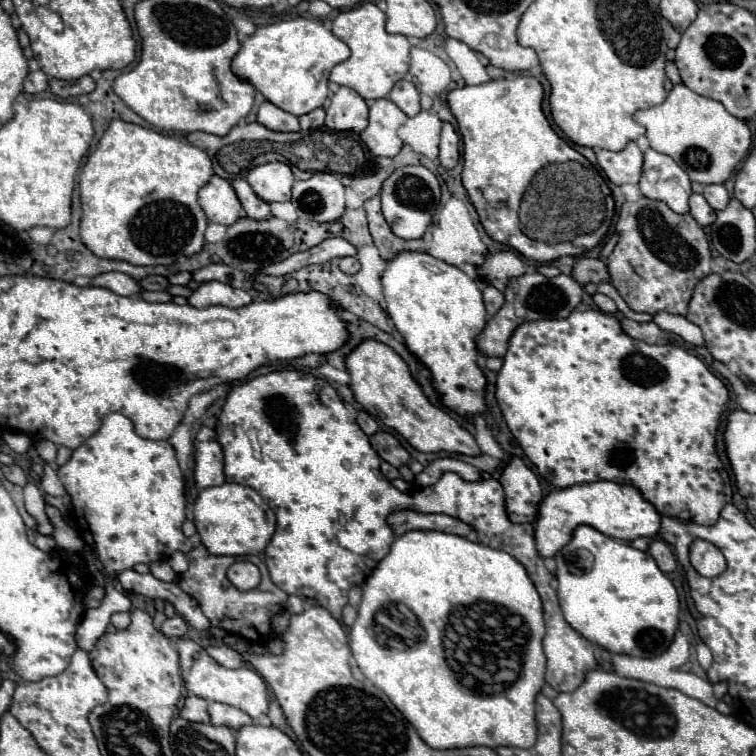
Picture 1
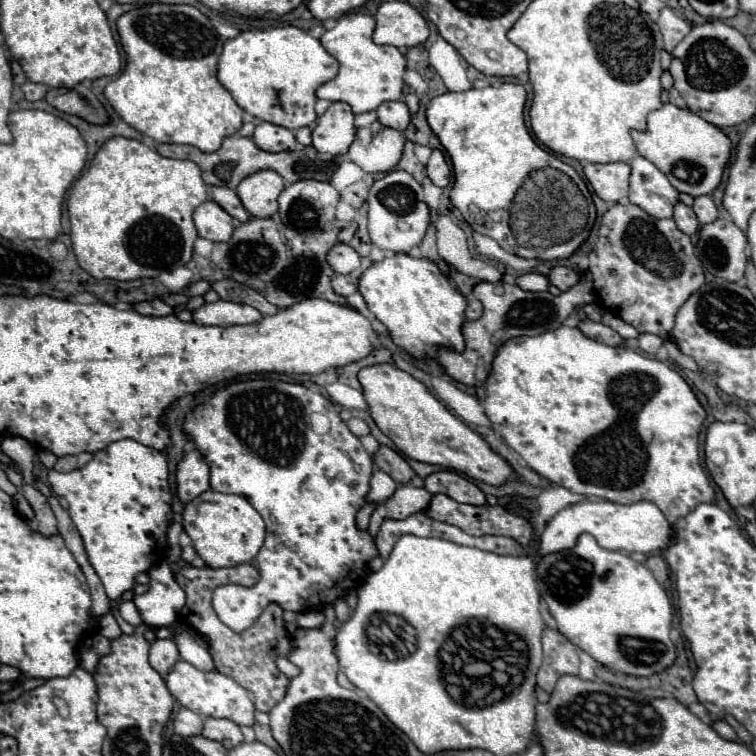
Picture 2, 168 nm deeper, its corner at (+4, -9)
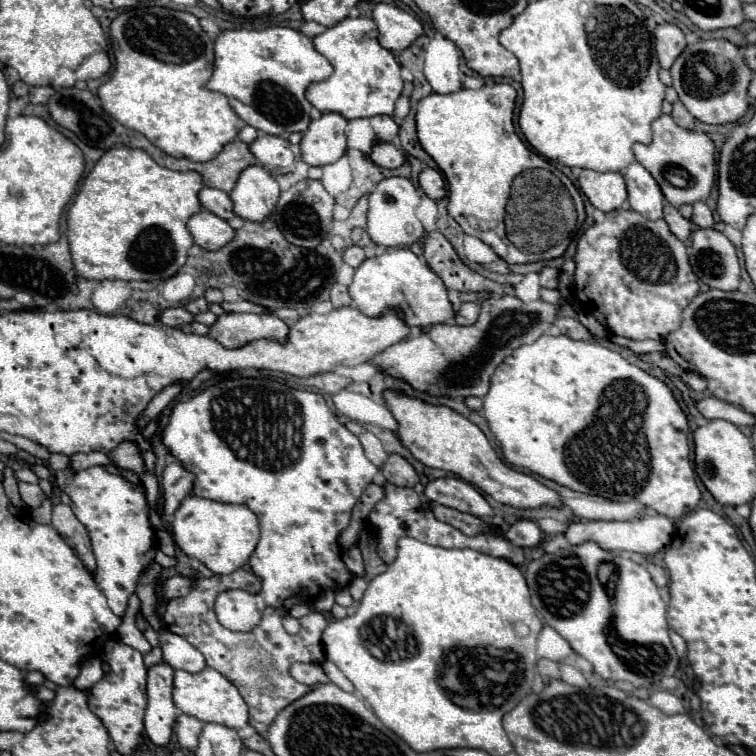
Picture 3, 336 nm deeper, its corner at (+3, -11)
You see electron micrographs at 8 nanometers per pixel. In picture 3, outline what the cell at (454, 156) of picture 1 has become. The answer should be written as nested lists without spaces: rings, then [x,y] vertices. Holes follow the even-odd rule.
[[[434,168],[422,170],[420,176],[418,176],[418,184],[420,184],[422,192],[424,192],[428,198],[432,198],[432,200],[440,200],[440,198],[446,196],[444,180],[442,180],[440,172],[434,170]]]

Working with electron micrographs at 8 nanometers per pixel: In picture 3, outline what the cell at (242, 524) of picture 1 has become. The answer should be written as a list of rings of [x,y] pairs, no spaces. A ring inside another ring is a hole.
[[[188,496],[174,512],[172,536],[176,546],[186,556],[198,558],[214,574],[230,574],[242,568],[250,558],[250,554],[254,552],[260,538],[260,524],[256,514],[244,506],[220,504],[198,496]]]

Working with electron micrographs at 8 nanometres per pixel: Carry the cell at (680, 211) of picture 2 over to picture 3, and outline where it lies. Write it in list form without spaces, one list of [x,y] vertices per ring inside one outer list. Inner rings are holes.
[[[666,204],[666,206],[664,206],[664,220],[666,220],[670,232],[672,232],[678,240],[686,242],[686,240],[690,238],[690,234],[692,234],[692,222],[686,220],[686,218],[682,218],[680,212],[678,212],[678,208]]]

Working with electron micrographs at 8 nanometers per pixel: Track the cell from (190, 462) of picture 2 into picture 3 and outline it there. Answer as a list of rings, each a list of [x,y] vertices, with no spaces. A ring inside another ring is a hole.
[[[172,462],[162,474],[162,510],[164,516],[172,516],[182,500],[192,492],[192,474],[182,466]]]

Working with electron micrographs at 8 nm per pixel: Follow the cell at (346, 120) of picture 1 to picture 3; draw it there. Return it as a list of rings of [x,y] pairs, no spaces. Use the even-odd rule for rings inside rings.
[[[328,112],[312,120],[300,140],[300,158],[308,166],[326,166],[346,154],[346,128],[348,120],[340,114]]]

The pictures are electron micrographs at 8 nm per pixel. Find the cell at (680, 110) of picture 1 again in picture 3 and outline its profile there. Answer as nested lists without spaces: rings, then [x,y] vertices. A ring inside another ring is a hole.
[[[662,114],[652,124],[652,144],[634,144],[636,162],[640,162],[660,186],[668,204],[680,208],[682,204],[694,204],[706,200],[714,186],[714,142],[704,132],[682,130],[670,116]]]

